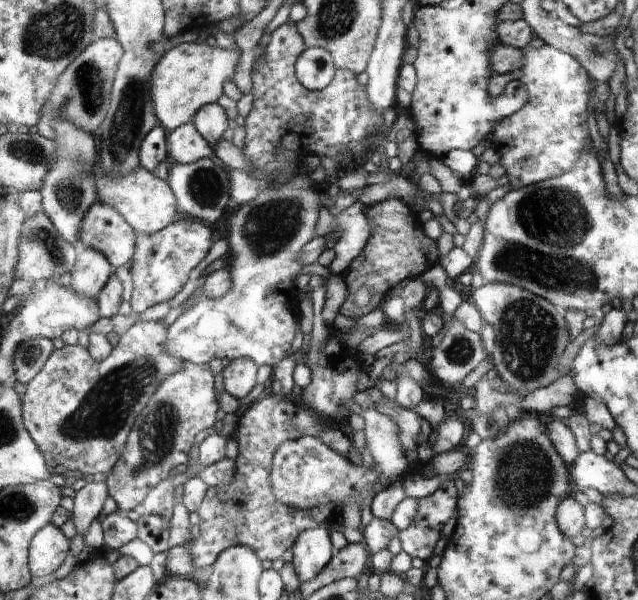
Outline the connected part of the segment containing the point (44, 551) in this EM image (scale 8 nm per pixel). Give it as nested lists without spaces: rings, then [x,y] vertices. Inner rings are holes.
[[[48,523],[32,539],[31,550],[28,554],[32,576],[51,575],[59,567],[59,563],[63,563],[63,559],[67,557],[69,545],[71,543],[61,533],[61,529]]]

